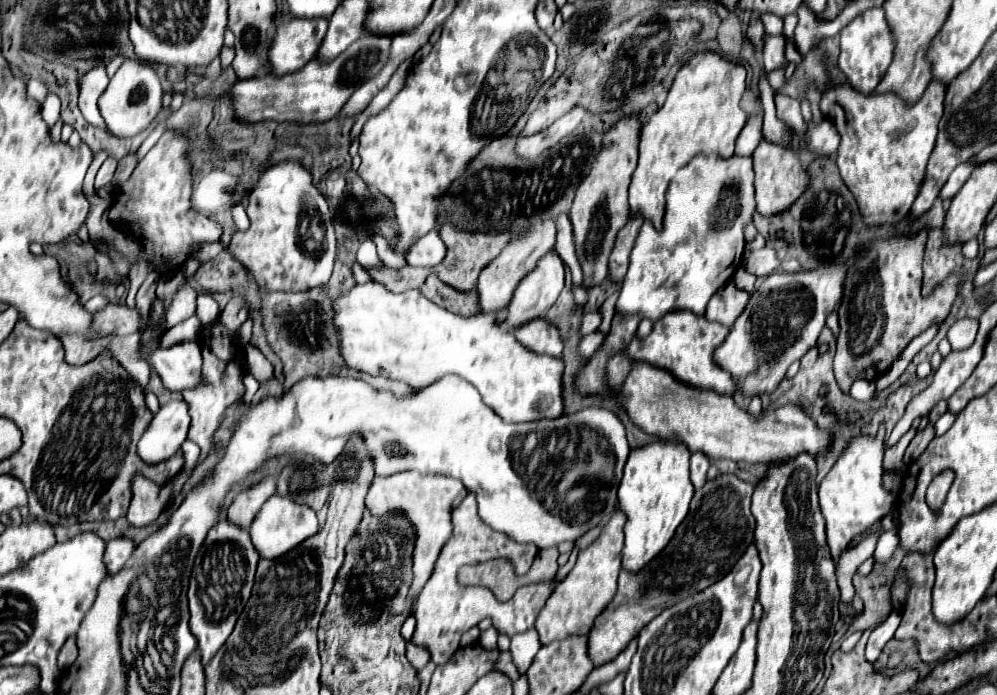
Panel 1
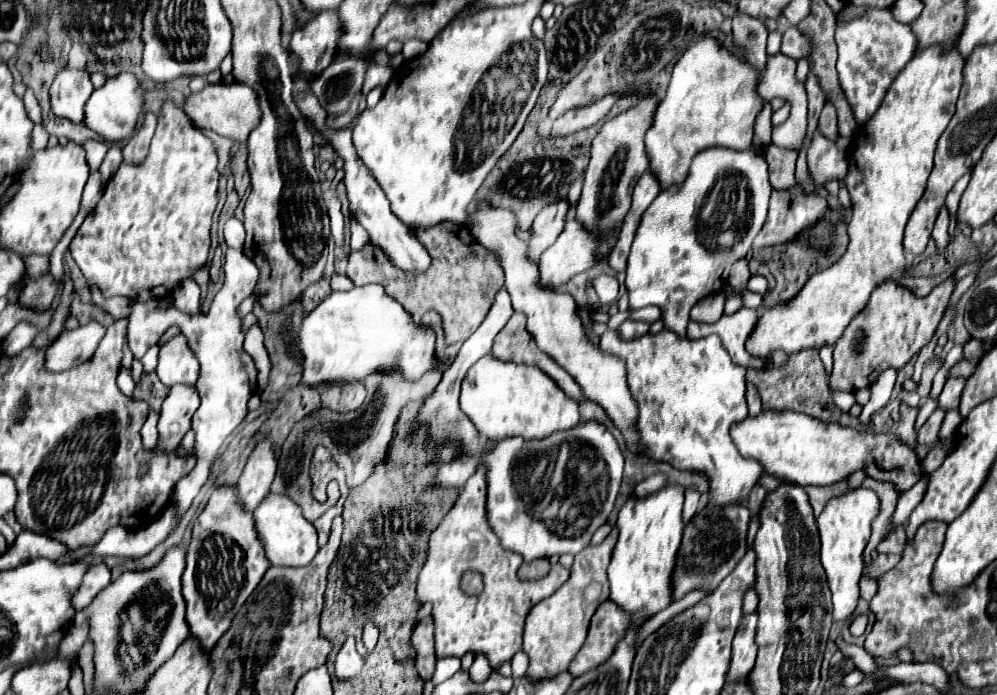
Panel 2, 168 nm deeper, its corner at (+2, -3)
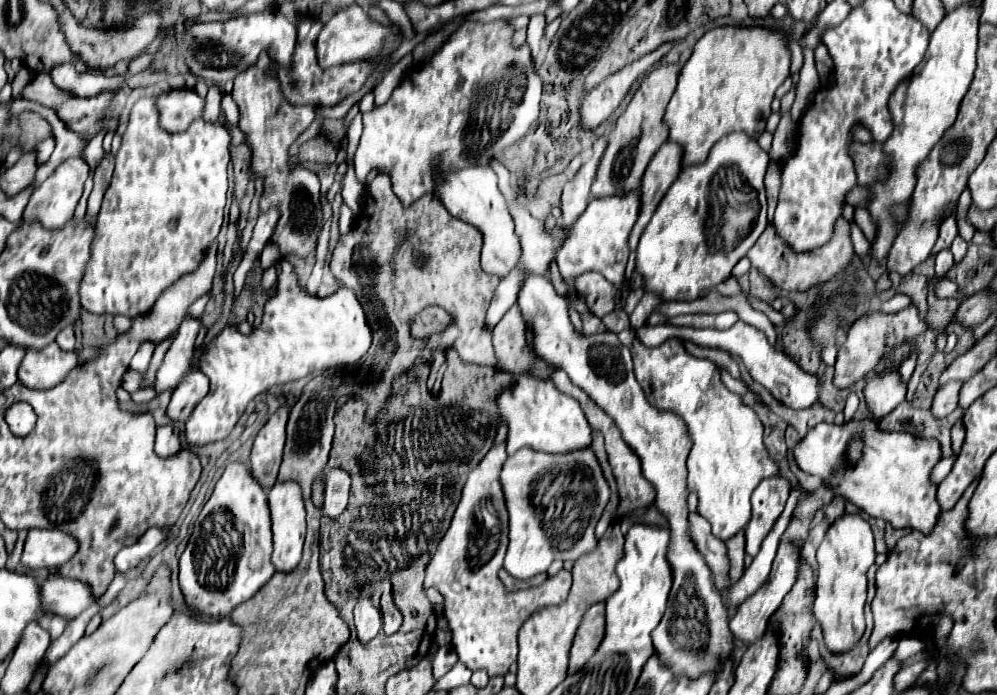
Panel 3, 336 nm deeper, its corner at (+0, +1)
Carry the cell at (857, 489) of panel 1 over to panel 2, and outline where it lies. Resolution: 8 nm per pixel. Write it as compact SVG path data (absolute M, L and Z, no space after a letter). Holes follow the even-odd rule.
M846 489L838 497L832 497L824 511L818 517L818 531L820 531L820 557L828 577L828 585L832 589L832 603L834 603L834 617L844 619L848 617L858 603L858 581L864 567L864 547L872 533L872 521L878 517L880 499L872 489Z

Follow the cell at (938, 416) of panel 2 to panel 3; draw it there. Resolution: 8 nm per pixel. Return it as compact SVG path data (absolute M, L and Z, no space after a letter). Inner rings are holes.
M948 381L940 387L940 391L934 397L934 405L932 405L932 413L936 417L946 417L958 407L960 387L962 387L962 381Z

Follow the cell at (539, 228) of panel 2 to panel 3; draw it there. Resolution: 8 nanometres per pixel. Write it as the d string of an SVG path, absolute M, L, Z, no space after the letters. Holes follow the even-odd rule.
M600 137L594 143L594 155L588 159L588 163L584 163L580 167L580 171L574 175L574 179L570 179L564 185L564 193L562 193L562 199L560 199L562 225L572 225L584 213L588 201L592 199L590 187L592 187L592 181L596 177L596 169L600 165L604 151L606 151L606 139Z

